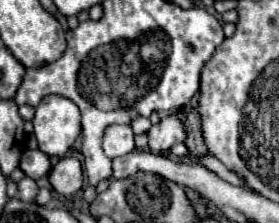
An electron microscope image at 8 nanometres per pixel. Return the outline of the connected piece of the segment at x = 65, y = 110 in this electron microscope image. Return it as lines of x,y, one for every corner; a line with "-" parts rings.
46,96
32,122
38,150
48,156
64,158
80,134
80,110
64,96

